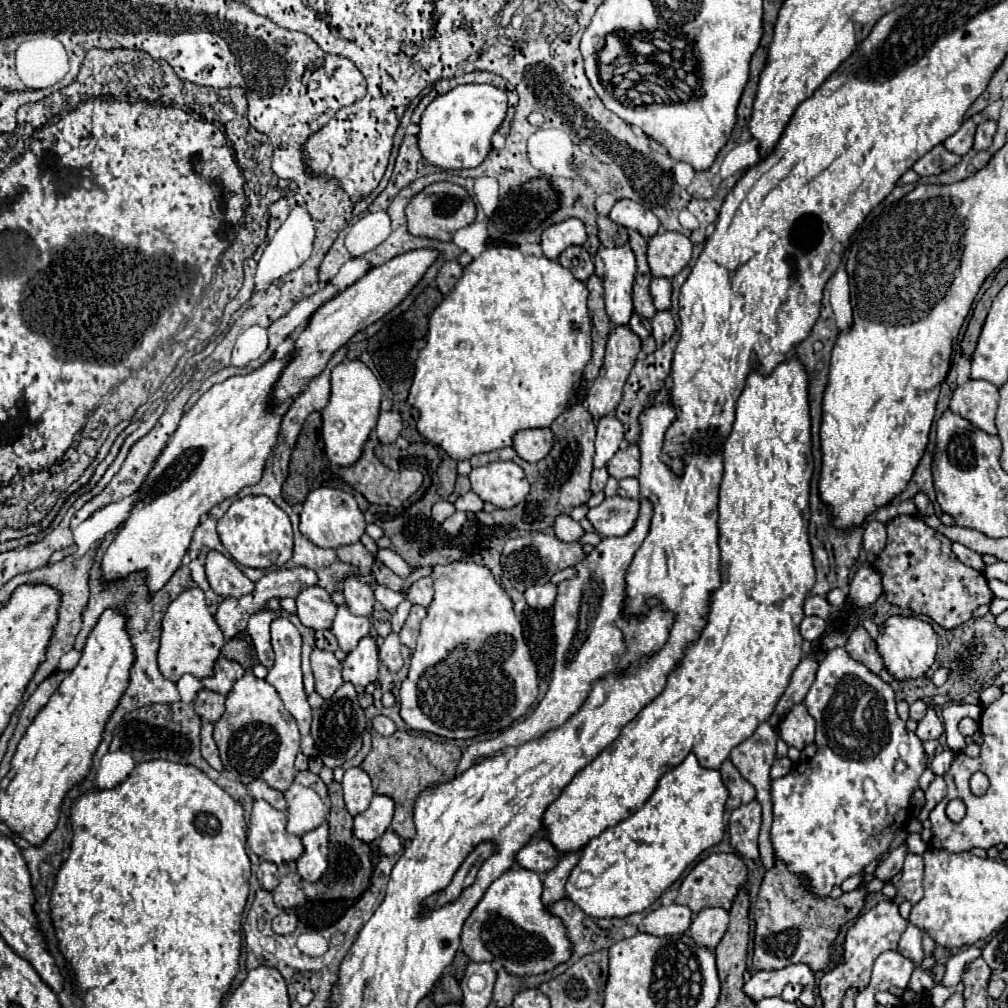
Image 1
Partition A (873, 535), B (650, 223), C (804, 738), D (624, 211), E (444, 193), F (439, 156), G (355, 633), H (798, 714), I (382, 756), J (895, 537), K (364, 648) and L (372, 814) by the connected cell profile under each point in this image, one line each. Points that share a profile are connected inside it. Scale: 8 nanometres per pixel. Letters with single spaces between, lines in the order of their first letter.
A
B D
C H
E
F
G
I
J
K
L

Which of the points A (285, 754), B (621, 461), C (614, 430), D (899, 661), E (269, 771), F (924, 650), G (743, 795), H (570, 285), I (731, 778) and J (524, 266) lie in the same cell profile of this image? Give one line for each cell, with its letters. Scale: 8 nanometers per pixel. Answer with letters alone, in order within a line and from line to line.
A E
B
C
D F
G I
H J

